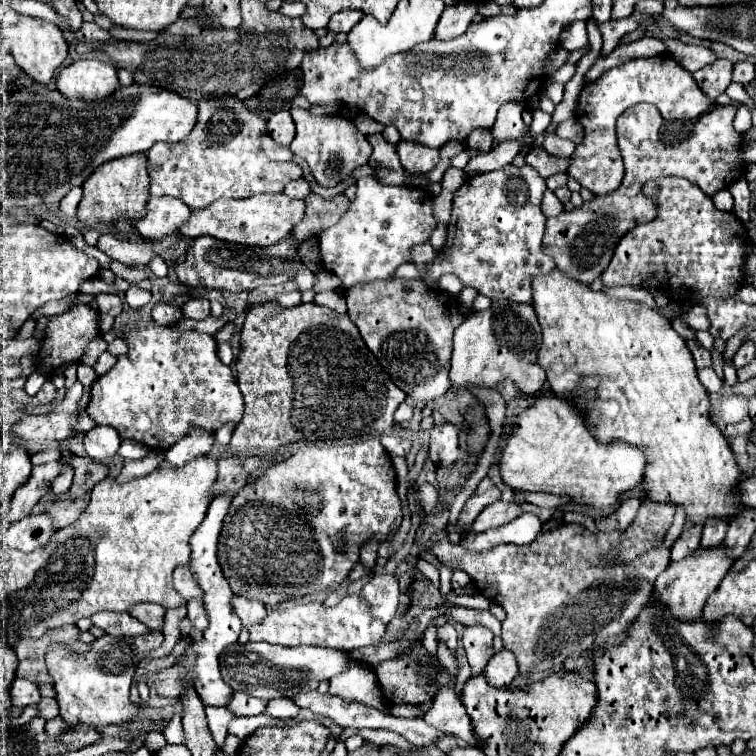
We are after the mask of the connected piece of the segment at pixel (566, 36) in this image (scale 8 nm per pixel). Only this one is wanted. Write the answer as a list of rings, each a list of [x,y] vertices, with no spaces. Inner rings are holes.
[[[574,21],[570,25],[564,27],[564,31],[560,33],[560,45],[566,51],[574,51],[574,49],[582,49],[588,45],[588,35],[586,35],[586,23],[584,21]]]

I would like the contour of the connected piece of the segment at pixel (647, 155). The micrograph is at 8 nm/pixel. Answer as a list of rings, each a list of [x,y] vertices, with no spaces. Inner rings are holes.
[[[644,103],[634,107],[634,119],[632,107],[618,117],[618,145],[626,163],[622,185],[608,195],[596,195],[592,201],[582,203],[570,213],[562,211],[558,217],[546,221],[546,233],[542,241],[544,253],[548,253],[556,261],[556,267],[560,271],[582,283],[592,283],[604,273],[618,241],[630,229],[650,223],[658,215],[658,205],[654,205],[654,199],[642,193],[642,185],[646,185],[646,181],[660,177],[684,177],[690,183],[698,185],[708,197],[714,197],[718,191],[728,189],[744,173],[746,165],[740,159],[744,145],[742,133],[734,131],[732,125],[738,111],[736,105],[716,105],[708,113],[700,115],[690,137],[678,145],[662,143],[660,121],[648,121],[646,117],[642,119],[642,107]]]

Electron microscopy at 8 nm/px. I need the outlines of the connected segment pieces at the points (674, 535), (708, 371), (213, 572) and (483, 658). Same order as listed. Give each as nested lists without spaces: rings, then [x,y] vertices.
[[[676,507],[676,515],[674,515],[674,521],[668,529],[668,535],[666,535],[666,545],[672,547],[672,543],[678,539],[678,535],[682,533],[684,529],[684,521],[686,521],[686,511],[682,507]]]
[[[706,367],[706,369],[700,369],[698,371],[698,379],[700,379],[700,383],[706,387],[706,391],[720,391],[720,387],[722,387],[722,381],[716,377],[716,373],[714,373],[714,369],[712,367]]]
[[[232,491],[216,495],[212,499],[210,507],[208,507],[208,513],[206,513],[202,525],[196,529],[194,537],[190,537],[190,545],[192,545],[190,567],[192,567],[192,571],[194,571],[194,575],[196,575],[198,583],[200,583],[200,587],[204,591],[204,605],[206,605],[208,619],[210,619],[210,625],[204,631],[204,637],[192,645],[192,649],[194,649],[194,665],[190,669],[194,669],[194,673],[196,673],[194,687],[196,687],[196,693],[200,695],[202,703],[204,705],[220,705],[220,707],[228,703],[228,697],[232,695],[232,689],[230,689],[228,683],[222,681],[216,661],[218,661],[218,655],[222,653],[222,649],[226,645],[232,645],[232,643],[238,641],[238,635],[242,631],[240,617],[232,609],[234,593],[232,593],[230,583],[226,581],[226,577],[222,577],[222,567],[218,563],[218,537],[220,537],[222,521],[224,521],[224,517],[228,513],[232,497],[234,497]]]
[[[480,625],[466,627],[462,645],[466,649],[466,657],[472,667],[472,675],[482,673],[486,663],[492,657],[492,631],[486,627],[480,627]]]

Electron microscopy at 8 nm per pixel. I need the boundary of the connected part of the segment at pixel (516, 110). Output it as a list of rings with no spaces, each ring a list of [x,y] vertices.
[[[508,101],[506,105],[502,105],[496,117],[496,123],[492,127],[492,135],[498,141],[506,141],[510,137],[518,139],[526,135],[528,127],[522,123],[522,111],[524,111],[524,105],[518,105],[518,101]]]

